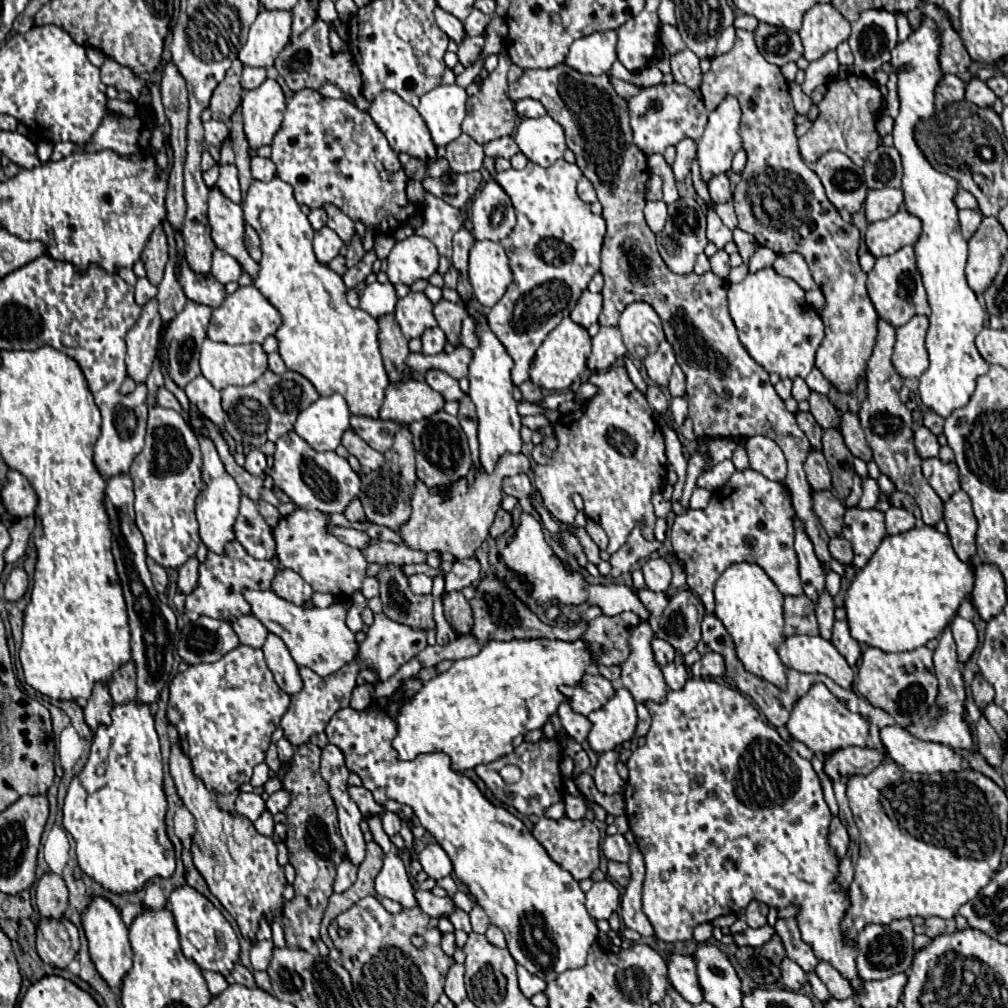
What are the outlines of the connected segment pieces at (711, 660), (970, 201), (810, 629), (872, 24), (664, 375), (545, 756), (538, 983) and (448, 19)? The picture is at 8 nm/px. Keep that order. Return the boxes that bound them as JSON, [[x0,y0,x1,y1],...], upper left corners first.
[[690,652,724,678],[956,190,980,212],[783,594,818,638],[848,10,896,76],[644,340,676,388],[474,740,564,816],[516,966,546,998],[434,6,464,42]]

